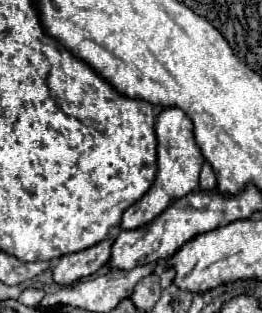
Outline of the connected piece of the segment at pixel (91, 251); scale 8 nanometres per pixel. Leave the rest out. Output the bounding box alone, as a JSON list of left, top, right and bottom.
[53,239,113,285]

